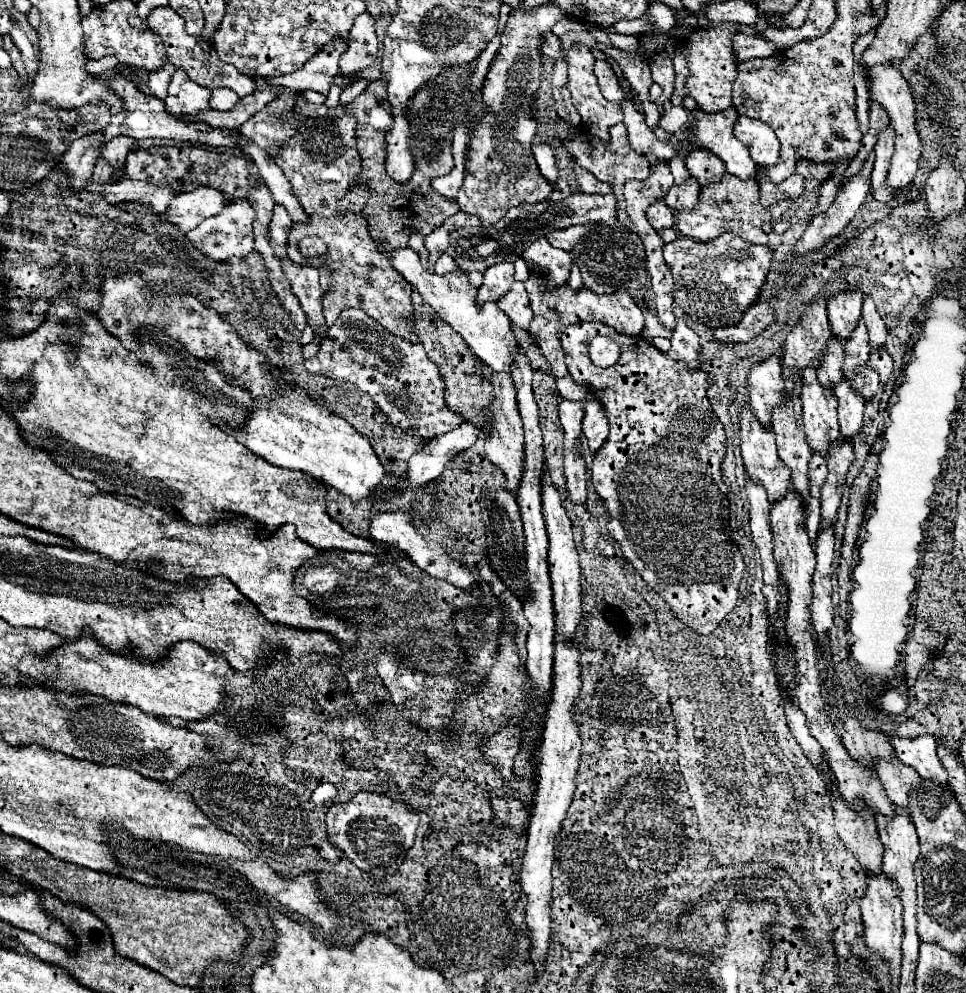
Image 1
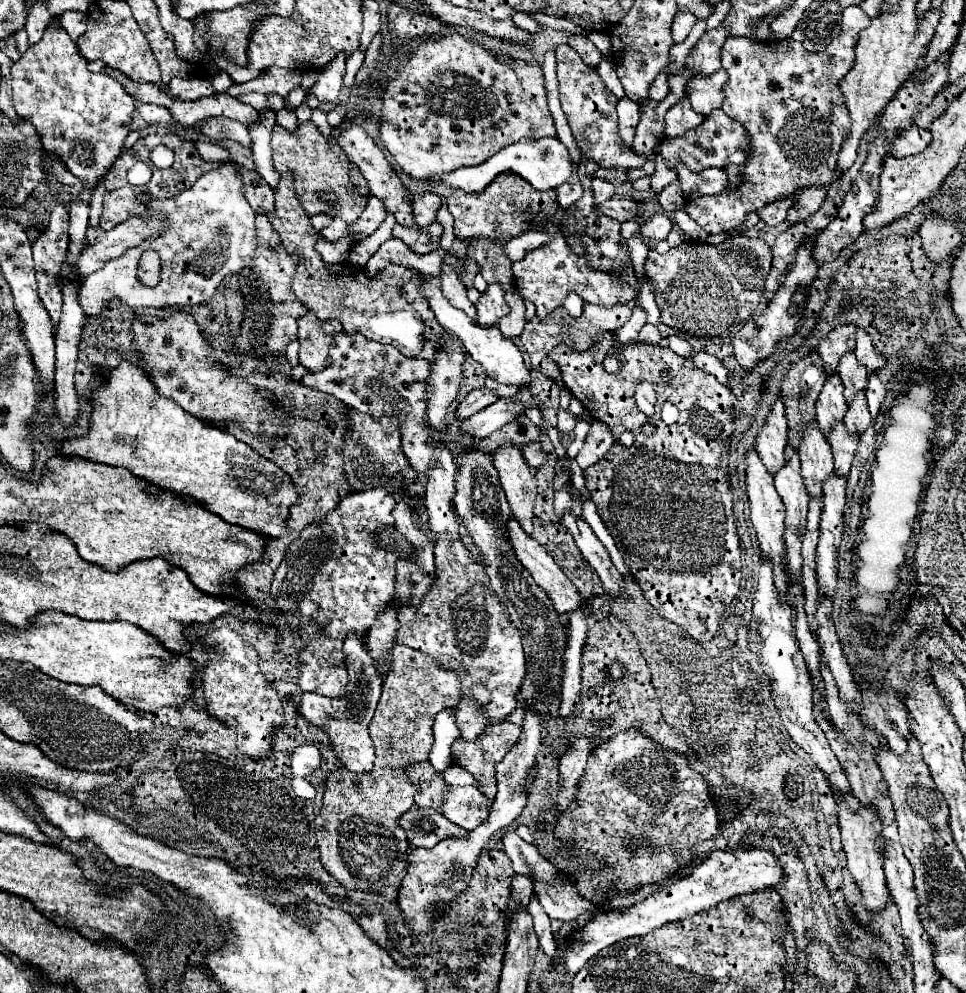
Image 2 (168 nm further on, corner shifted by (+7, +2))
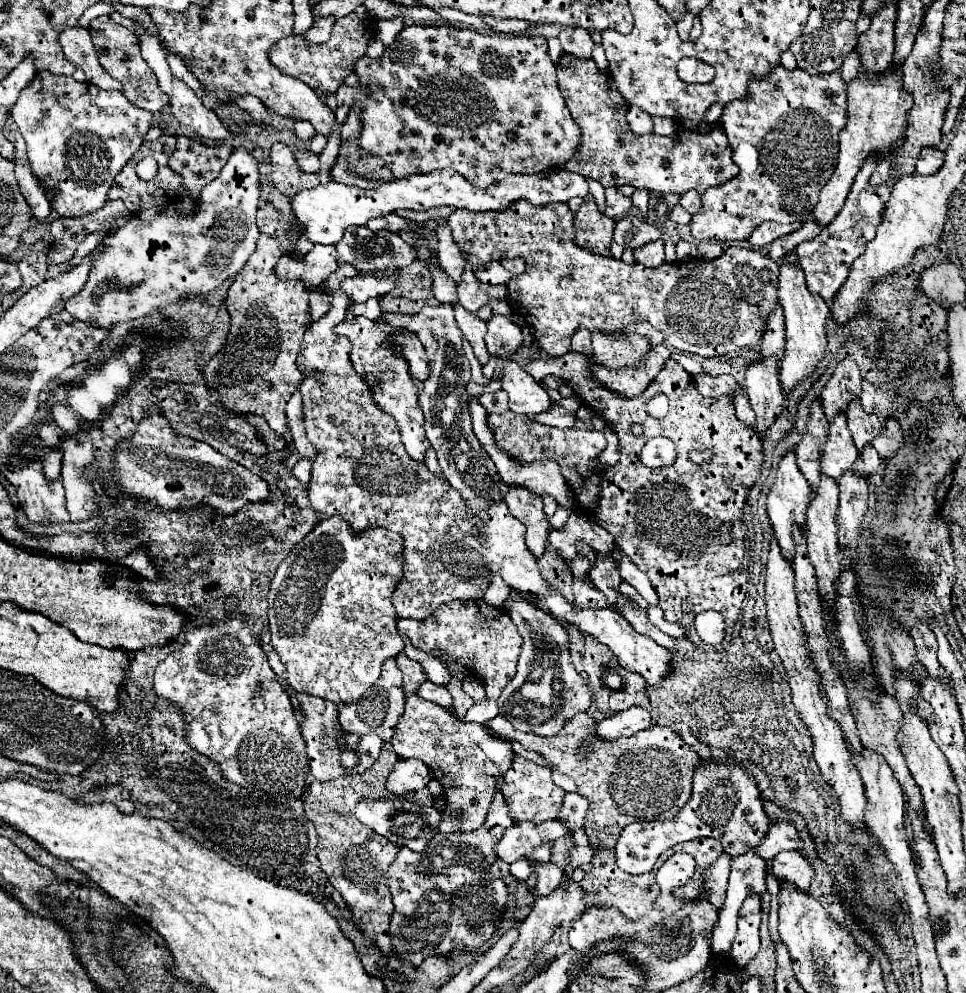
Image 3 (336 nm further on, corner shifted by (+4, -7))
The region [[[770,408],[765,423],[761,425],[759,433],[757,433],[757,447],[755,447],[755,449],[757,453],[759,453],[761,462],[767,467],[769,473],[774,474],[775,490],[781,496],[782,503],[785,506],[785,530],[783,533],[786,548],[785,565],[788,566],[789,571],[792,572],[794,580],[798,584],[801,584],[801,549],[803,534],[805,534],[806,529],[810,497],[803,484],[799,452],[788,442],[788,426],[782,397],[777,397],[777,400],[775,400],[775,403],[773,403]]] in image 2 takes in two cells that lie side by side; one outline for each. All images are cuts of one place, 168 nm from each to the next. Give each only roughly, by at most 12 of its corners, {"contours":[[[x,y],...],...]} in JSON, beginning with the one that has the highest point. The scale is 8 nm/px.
{"contours":[[[782,397],[757,433],[755,449],[769,473],[786,463],[789,442]],[[788,443],[774,472],[785,506],[785,565],[801,584],[802,540],[810,497],[799,452]]]}

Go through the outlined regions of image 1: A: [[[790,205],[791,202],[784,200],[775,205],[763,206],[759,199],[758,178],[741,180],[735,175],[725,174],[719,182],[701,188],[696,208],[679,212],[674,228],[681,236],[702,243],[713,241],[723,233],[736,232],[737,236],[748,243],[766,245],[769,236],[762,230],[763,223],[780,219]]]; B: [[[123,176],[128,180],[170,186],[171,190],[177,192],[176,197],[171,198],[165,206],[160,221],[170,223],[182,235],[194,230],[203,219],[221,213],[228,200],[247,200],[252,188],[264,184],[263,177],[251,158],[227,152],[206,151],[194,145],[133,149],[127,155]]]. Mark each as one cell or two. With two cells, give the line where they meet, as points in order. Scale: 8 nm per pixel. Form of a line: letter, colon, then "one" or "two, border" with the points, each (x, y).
A: one
B: two, border (177, 192), (192, 190), (201, 185), (211, 185), (221, 190), (229, 199)

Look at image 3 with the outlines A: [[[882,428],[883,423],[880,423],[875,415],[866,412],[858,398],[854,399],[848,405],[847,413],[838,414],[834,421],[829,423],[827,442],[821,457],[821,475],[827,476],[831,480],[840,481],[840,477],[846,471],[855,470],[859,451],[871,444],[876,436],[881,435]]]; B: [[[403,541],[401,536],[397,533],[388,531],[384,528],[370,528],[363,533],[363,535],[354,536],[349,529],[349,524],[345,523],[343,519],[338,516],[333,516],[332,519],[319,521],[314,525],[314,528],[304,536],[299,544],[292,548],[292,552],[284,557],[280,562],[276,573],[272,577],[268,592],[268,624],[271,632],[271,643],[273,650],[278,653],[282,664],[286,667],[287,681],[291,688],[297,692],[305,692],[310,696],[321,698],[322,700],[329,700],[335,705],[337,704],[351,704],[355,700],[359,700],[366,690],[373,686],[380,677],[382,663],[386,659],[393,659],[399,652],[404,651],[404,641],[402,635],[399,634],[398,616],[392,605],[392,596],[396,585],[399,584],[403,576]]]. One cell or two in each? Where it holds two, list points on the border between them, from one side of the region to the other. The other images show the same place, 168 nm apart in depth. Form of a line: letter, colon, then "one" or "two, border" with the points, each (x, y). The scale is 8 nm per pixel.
A: two, border (845, 413), (846, 425), (852, 442), (858, 451)
B: one

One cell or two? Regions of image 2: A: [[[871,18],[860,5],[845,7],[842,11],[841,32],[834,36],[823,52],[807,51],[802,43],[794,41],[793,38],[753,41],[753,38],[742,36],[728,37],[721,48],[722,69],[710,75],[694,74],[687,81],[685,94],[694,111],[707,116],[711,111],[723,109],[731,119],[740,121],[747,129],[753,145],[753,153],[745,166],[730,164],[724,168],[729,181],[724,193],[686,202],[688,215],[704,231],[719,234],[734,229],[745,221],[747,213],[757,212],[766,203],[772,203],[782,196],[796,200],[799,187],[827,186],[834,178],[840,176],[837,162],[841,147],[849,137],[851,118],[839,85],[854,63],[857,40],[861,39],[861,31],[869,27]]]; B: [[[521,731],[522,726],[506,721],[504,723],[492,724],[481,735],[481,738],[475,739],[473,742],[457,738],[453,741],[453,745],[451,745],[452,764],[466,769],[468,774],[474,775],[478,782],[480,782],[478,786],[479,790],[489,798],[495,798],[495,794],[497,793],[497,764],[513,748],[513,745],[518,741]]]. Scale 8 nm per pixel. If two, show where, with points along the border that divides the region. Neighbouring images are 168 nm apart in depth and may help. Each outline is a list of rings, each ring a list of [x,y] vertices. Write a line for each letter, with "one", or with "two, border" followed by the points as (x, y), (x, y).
A: two, border (722, 69), (727, 74), (727, 80), (722, 87), (723, 99), (720, 108)
B: one

